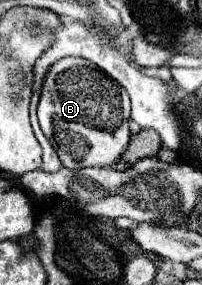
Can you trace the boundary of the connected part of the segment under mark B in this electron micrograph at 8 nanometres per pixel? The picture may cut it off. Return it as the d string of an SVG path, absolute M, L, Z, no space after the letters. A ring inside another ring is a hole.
M63 58L55 62L43 82L41 100L37 106L39 124L51 146L55 148L59 160L67 170L79 170L79 168L105 168L115 162L119 162L119 156L123 156L127 144L131 142L129 132L129 120L131 120L131 104L127 92L111 80L105 72L91 68L83 58Z

